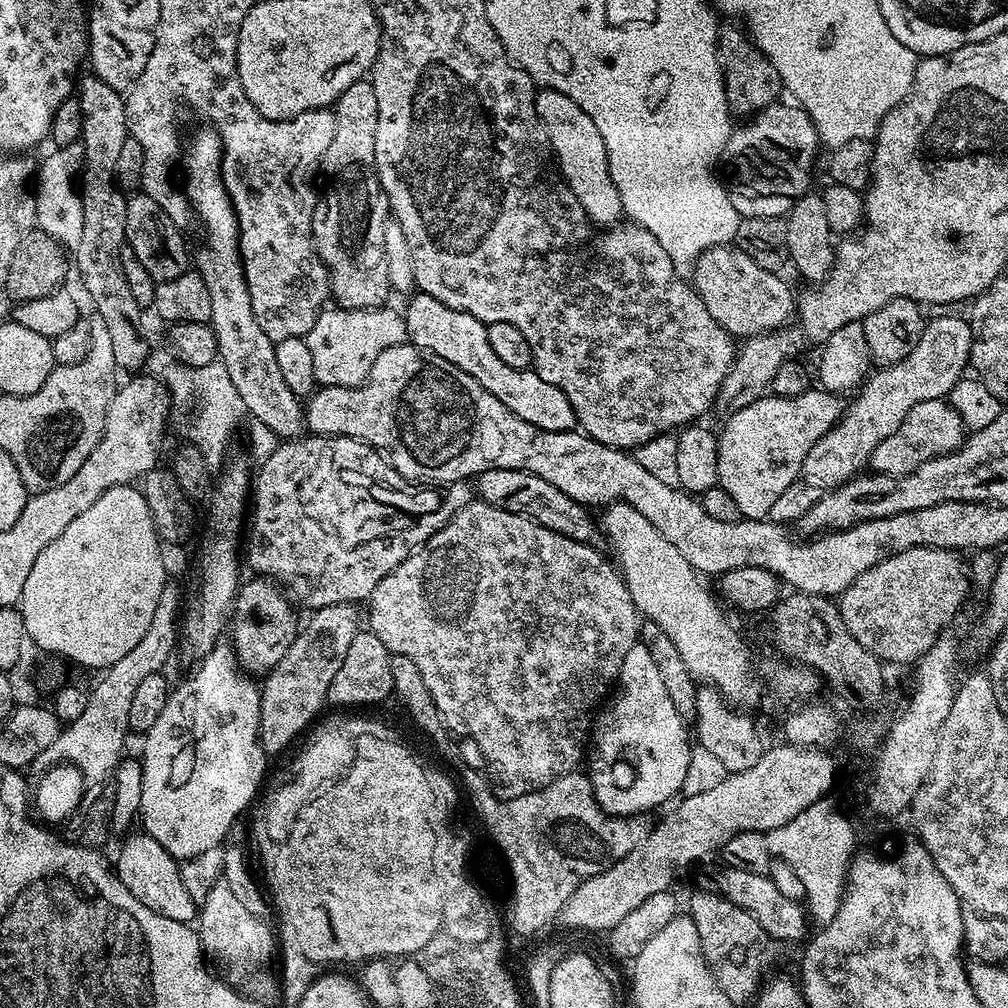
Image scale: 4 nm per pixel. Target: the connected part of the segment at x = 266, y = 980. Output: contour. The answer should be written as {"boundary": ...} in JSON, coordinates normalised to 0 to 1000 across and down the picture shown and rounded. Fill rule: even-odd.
{"boundary":[[[222,875],[212,876],[196,901],[196,926],[209,959],[236,987],[260,998],[274,996],[279,991],[279,973],[275,961],[270,961],[270,947],[275,947],[276,933],[271,922],[269,925],[264,918],[235,894]]]}

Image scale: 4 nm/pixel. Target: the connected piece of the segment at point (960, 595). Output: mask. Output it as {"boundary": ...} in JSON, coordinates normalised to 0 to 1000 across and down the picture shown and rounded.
{"boundary":[[[904,544],[871,558],[871,562],[863,562],[859,569],[851,569],[845,580],[831,592],[839,625],[843,625],[843,629],[847,629],[847,633],[851,633],[851,637],[874,657],[908,660],[913,651],[938,630],[939,623],[937,622],[947,613],[948,606],[960,591],[962,563],[952,552],[955,551],[943,544]]]}

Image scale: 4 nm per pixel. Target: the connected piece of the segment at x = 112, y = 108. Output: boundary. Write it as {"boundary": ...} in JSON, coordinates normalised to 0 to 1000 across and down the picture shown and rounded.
{"boundary":[[[87,73],[87,76],[80,78],[77,83],[77,98],[81,105],[81,117],[83,118],[83,133],[81,136],[81,142],[83,144],[83,170],[81,172],[81,197],[83,199],[83,215],[81,216],[81,240],[77,240],[77,244],[73,247],[73,254],[75,254],[75,262],[73,258],[73,266],[79,269],[79,278],[83,281],[83,290],[87,293],[87,298],[92,302],[94,313],[101,315],[101,319],[105,319],[105,327],[109,331],[109,339],[113,342],[113,359],[116,366],[127,368],[127,371],[134,370],[136,367],[142,366],[147,359],[147,351],[149,348],[149,342],[147,337],[143,334],[143,329],[139,326],[139,313],[141,313],[141,307],[137,304],[136,298],[132,295],[129,288],[129,283],[125,281],[125,271],[121,269],[121,256],[119,255],[119,249],[121,244],[125,240],[123,237],[123,229],[125,228],[125,204],[127,199],[124,191],[120,190],[115,185],[113,178],[115,170],[113,164],[117,161],[117,149],[121,149],[121,141],[125,141],[125,137],[128,135],[127,126],[125,125],[125,109],[123,108],[123,95],[120,92],[114,91],[109,85],[105,85],[105,81],[101,81],[93,73]]]}

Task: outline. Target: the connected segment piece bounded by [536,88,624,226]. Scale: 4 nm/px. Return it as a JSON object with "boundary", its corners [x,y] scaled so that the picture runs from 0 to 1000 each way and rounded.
{"boundary":[[[536,87],[532,93],[532,111],[540,124],[540,133],[544,136],[544,145],[550,152],[555,174],[563,188],[577,200],[577,206],[592,224],[606,224],[619,214],[617,196],[605,177],[605,165],[601,153],[601,141],[593,133],[593,125],[585,121],[585,113],[549,87]]]}

